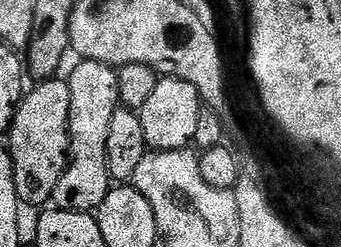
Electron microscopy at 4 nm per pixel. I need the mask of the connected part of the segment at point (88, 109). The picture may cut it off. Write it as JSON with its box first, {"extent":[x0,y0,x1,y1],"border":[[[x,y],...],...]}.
{"extent":[51,59,121,213],"border":[[[83,59],[75,62],[72,74],[66,77],[70,87],[70,119],[68,120],[68,147],[70,156],[68,166],[58,179],[58,187],[54,187],[54,195],[51,204],[62,211],[74,211],[75,213],[92,213],[106,199],[110,188],[108,164],[106,163],[106,138],[110,132],[110,115],[121,108],[120,96],[118,95],[117,70],[110,65],[103,65],[97,61]]]}

